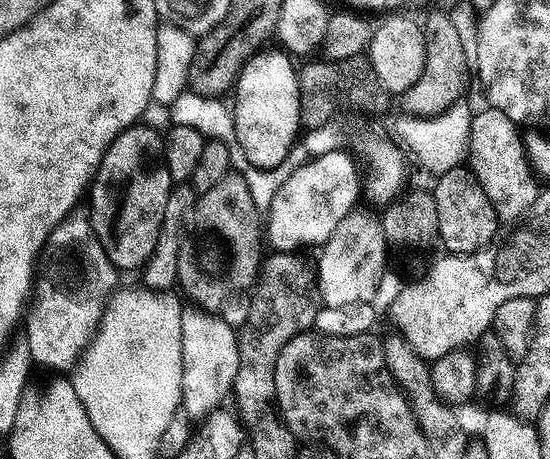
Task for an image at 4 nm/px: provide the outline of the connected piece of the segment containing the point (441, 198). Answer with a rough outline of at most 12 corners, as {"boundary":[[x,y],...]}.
{"boundary":[[461,166],[435,177],[439,243],[469,256],[497,239],[482,182]]}

